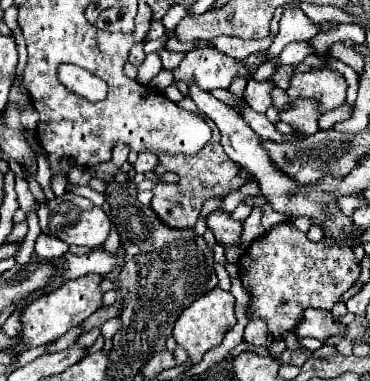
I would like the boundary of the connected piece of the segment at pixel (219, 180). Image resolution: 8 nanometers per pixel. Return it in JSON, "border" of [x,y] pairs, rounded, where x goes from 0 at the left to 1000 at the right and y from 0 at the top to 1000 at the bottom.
{"border":[[[554,307],[562,331],[573,336],[573,367],[535,399],[535,404],[519,404],[519,409],[449,409],[449,404],[427,404],[432,409],[432,430],[422,441],[422,451],[476,451],[486,462],[486,478],[470,483],[470,488],[443,488],[443,483],[422,483],[411,493],[411,546],[416,556],[427,556],[427,567],[470,593],[470,598],[519,598],[535,577],[535,562],[546,551],[546,535],[568,520],[605,520],[616,514],[622,504],[638,504],[649,499],[665,478],[686,472],[686,462],[659,441],[649,436],[643,425],[622,420],[611,409],[611,399],[600,394],[600,378],[595,378],[595,341],[584,336],[584,325],[573,315]]]}

